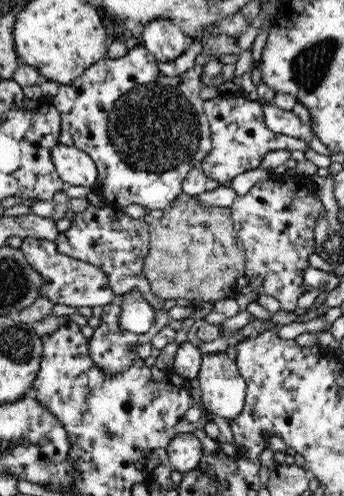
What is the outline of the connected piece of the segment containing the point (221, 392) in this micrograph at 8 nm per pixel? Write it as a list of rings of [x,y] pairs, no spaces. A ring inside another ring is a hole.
[[[224,353],[202,355],[198,380],[206,411],[229,422],[240,414],[245,403],[246,384],[239,374],[236,359]]]

